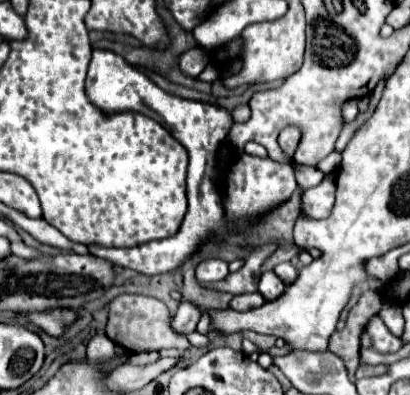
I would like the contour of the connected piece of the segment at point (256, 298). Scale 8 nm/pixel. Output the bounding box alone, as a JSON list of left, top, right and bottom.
[233,293,265,311]

